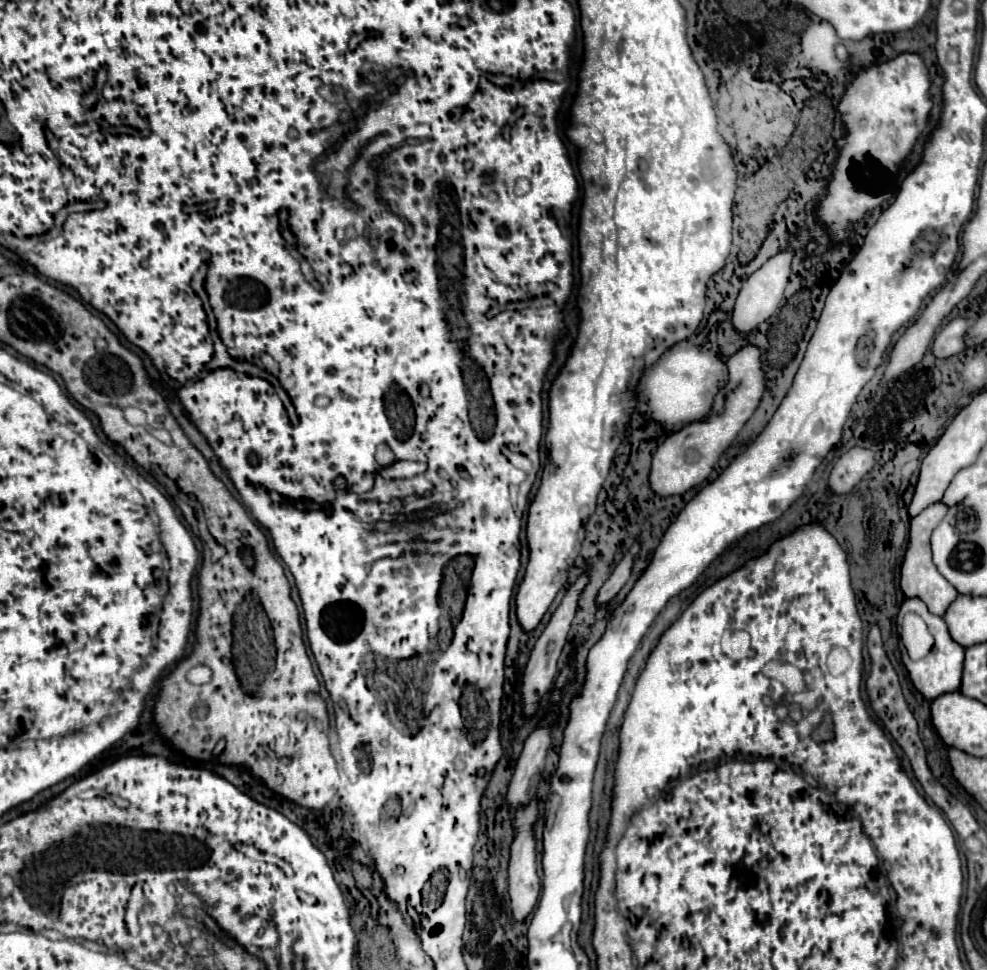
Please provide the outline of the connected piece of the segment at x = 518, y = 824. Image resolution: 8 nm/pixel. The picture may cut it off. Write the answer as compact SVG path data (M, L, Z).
M537 800L529 802L525 808L519 808L515 812L515 840L511 844L511 858L509 858L509 896L513 918L517 922L523 922L531 914L541 892L541 882L535 866L535 838L533 838L535 818L537 818Z

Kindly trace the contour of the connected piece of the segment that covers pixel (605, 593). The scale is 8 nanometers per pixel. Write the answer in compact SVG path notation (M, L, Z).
M633 544L631 550L625 554L625 558L617 564L617 568L613 570L613 574L609 576L609 580L607 580L607 582L601 586L601 590L597 592L597 596L595 596L597 606L607 604L607 602L625 586L625 582L627 582L629 576L631 576L631 566L633 566L633 560L635 560L637 554L639 554L639 546Z

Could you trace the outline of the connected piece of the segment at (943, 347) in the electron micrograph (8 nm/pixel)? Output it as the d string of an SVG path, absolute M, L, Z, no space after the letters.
M955 318L947 326L943 326L933 340L933 348L931 348L933 356L935 358L949 358L949 356L963 352L965 350L965 344L963 344L965 330L967 330L965 318Z

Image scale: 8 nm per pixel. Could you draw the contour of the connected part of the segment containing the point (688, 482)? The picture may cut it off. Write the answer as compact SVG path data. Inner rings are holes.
M755 346L741 348L737 354L733 354L727 360L729 368L729 382L719 390L719 394L713 400L713 408L705 420L691 422L683 426L679 432L671 434L655 452L649 484L651 490L659 496L675 496L685 494L693 486L699 486L707 476L711 474L715 462L719 456L731 446L737 432L743 428L743 424L751 418L755 412L761 394L763 394L763 372L761 372L761 358L759 350Z

